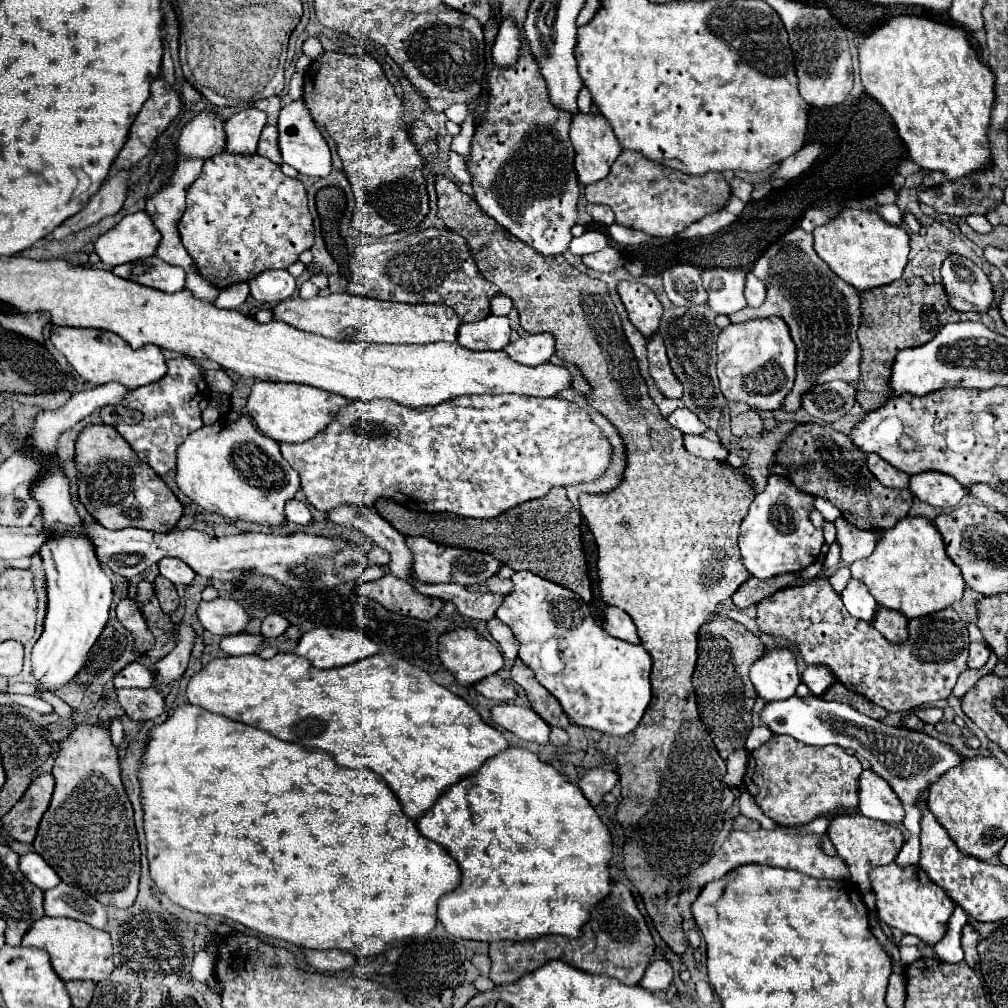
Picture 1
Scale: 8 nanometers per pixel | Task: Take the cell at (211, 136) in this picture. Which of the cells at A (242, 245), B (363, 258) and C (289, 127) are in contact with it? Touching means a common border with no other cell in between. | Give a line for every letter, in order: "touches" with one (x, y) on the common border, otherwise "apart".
A: touches (213, 155)
B: apart
C: apart

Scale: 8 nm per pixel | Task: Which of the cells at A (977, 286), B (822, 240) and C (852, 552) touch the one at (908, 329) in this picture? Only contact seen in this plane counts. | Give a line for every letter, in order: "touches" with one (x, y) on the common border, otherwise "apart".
A: touches (948, 299)
B: touches (880, 285)
C: apart

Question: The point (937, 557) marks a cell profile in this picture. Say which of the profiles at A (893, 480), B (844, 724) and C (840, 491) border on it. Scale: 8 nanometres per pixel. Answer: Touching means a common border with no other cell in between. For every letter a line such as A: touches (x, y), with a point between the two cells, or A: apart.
A: apart
B: apart
C: touches (894, 525)

